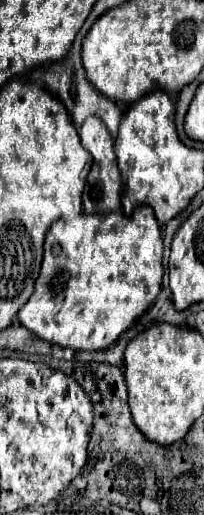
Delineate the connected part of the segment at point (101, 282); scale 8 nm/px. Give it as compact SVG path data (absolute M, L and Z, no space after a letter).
M136 207L128 217L122 211L106 215L74 215L50 225L44 243L44 261L36 279L36 289L18 311L20 323L36 337L80 351L98 351L112 345L156 299L162 285L162 233L152 207Z

